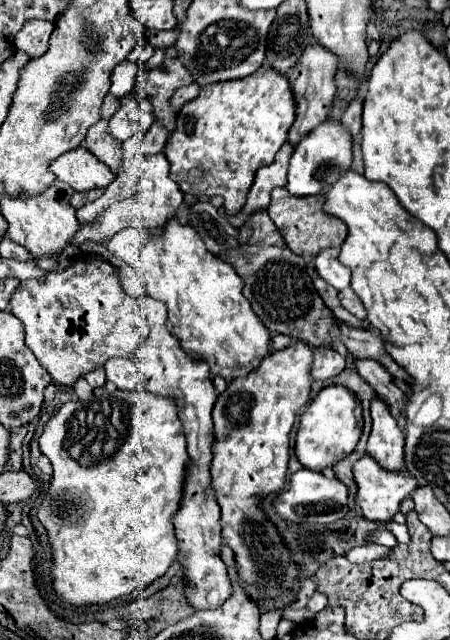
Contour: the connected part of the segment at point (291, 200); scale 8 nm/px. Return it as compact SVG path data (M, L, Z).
M275 188L271 192L271 204L267 208L269 218L273 220L273 224L285 238L285 244L289 246L289 250L293 250L293 254L297 256L303 256L307 262L309 258L315 258L323 248L341 246L347 238L347 226L339 218L325 214L323 202L325 202L325 196L321 194L307 196L307 198L295 198L285 188Z

